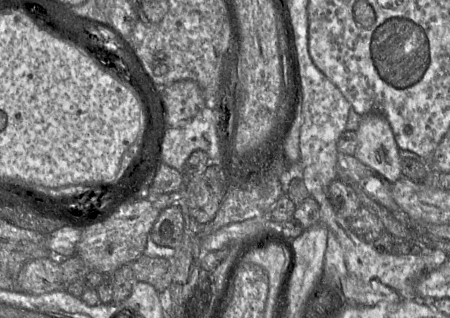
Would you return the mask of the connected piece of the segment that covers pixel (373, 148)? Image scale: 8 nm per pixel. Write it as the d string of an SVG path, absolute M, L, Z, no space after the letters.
M381 114L362 116L357 134L354 156L390 183L402 177L402 158L387 119Z

